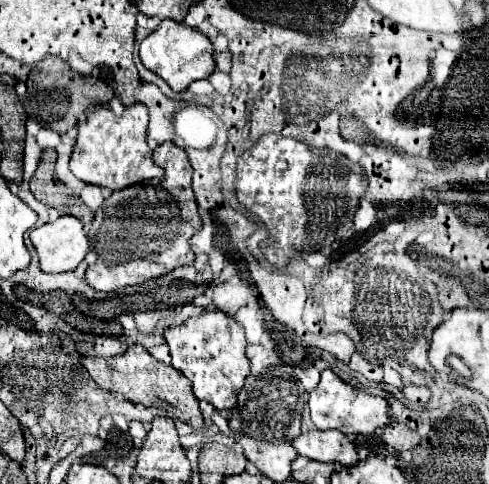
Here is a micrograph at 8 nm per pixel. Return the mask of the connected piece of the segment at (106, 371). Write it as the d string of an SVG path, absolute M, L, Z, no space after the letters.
M133 344L125 354L113 358L81 358L81 364L87 368L91 378L99 384L99 388L121 394L133 404L159 408L167 412L169 418L177 418L193 428L203 426L199 400L195 398L189 380L173 366L155 360L141 344Z

